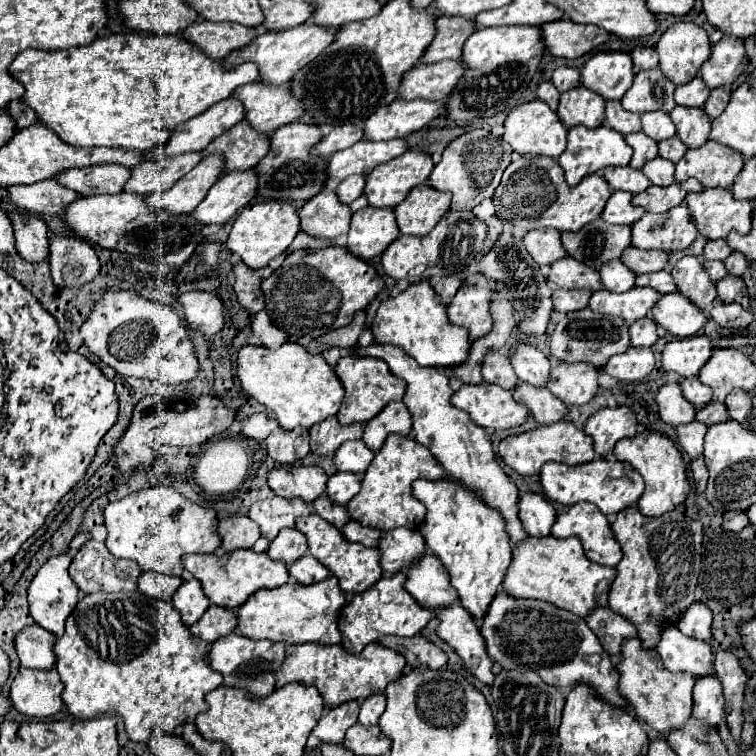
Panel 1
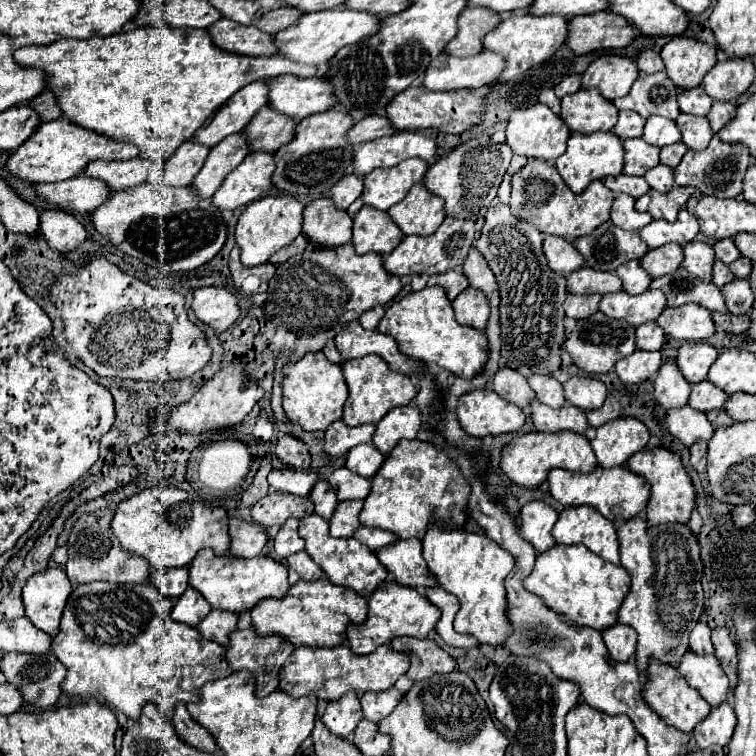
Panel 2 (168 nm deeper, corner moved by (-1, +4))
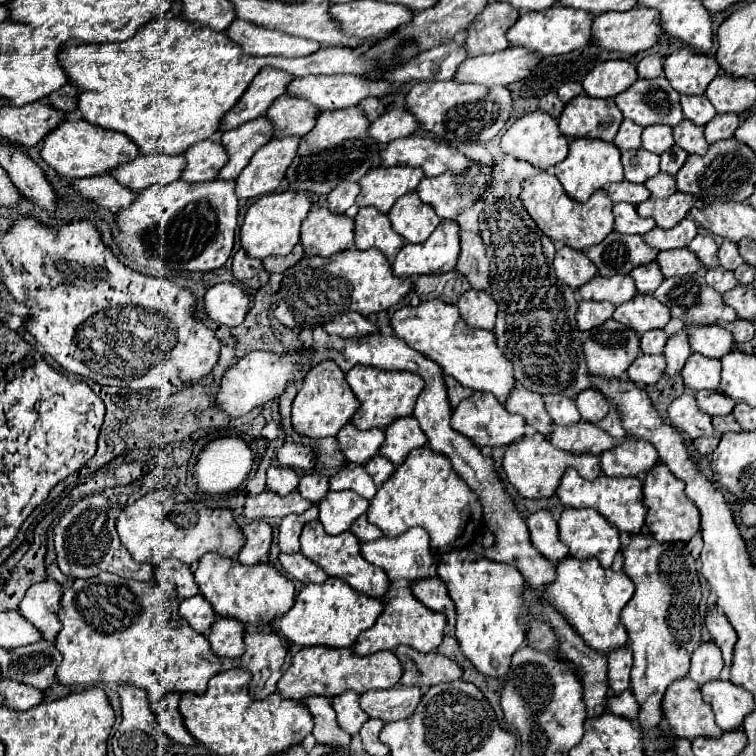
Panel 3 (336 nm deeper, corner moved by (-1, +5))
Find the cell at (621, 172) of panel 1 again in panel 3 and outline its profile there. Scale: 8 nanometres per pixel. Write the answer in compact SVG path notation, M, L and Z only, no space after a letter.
M621 181L621 183L611 183L609 187L609 197L613 203L619 201L629 201L633 205L639 205L641 201L645 201L651 193L645 189L643 183L631 183L631 181Z

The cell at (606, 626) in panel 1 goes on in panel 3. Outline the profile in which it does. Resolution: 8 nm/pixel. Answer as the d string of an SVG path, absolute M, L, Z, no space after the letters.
M623 645L619 649L613 649L607 655L607 661L609 661L609 671L607 671L609 687L611 687L613 693L621 693L629 685L633 653L631 653L631 649L627 645Z

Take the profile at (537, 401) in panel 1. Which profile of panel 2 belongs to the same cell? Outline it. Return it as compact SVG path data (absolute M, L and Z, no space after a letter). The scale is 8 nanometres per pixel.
M531 402L531 416L535 422L535 428L539 432L561 432L571 430L577 434L585 434L589 428L587 416L583 410L575 406L565 406L563 410L551 410L549 406L543 406L541 402Z

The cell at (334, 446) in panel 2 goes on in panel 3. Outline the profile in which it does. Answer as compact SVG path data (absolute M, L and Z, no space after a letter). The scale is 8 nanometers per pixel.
M347 423L339 433L337 433L337 445L341 449L341 453L345 455L347 461L351 463L365 463L369 457L373 457L381 443L383 443L385 435L381 429L355 429L355 425Z

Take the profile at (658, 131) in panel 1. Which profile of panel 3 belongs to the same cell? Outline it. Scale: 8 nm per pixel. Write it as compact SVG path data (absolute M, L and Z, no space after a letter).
M651 125L643 129L643 149L661 155L673 145L673 129L669 125Z

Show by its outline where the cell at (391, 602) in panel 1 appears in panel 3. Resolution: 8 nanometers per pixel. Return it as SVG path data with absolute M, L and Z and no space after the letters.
M389 589L383 595L383 613L377 617L377 621L371 629L361 633L361 637L355 643L355 653L371 655L371 653L377 653L383 649L395 651L397 645L411 645L413 649L417 649L421 653L429 653L429 651L437 649L439 643L443 641L445 625L447 625L447 621L443 617L443 613L435 613L435 611L427 609L423 603L419 603L413 597L411 589Z

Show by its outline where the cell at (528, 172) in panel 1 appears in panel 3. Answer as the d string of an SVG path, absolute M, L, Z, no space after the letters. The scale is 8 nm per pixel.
M541 171L529 177L521 189L521 205L527 209L531 219L539 225L539 229L551 237L551 241L559 245L569 245L573 249L585 251L587 247L601 243L613 231L613 203L607 197L607 191L595 191L587 203L579 203L565 195L563 185L555 175Z

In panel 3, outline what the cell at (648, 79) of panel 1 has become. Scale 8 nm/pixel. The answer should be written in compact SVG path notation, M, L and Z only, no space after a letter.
M667 77L637 79L627 91L615 97L621 113L641 127L665 123L675 127L683 121L679 93L669 85Z

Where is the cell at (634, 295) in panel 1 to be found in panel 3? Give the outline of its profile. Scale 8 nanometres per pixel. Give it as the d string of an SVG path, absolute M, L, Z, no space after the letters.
M637 293L631 301L615 307L613 319L635 329L637 333L645 333L649 329L663 329L671 319L667 305L657 301L653 295Z

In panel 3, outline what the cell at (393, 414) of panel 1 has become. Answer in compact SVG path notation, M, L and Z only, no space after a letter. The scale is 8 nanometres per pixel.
M407 415L407 417L399 417L399 421L393 421L385 429L385 441L379 453L387 457L393 465L399 465L411 449L423 447L425 443L427 437L419 429L419 421L415 421L413 415Z

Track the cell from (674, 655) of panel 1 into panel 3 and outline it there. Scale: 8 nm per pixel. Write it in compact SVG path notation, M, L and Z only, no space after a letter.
M707 681L701 685L703 701L713 707L715 721L723 731L741 729L745 715L751 711L751 693L739 689L731 681Z

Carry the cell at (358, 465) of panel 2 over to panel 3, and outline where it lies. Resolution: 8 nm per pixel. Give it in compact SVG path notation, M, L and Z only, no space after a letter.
M383 455L371 457L371 461L367 461L367 465L363 465L363 467L367 469L367 473L375 481L375 485L385 483L391 477L391 473L395 471L395 465L391 465L391 461L387 461Z

